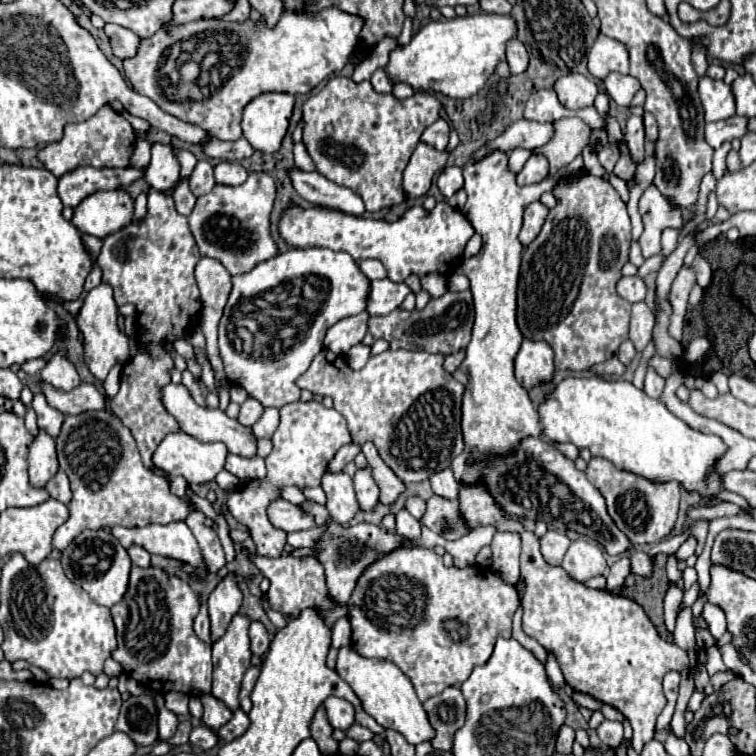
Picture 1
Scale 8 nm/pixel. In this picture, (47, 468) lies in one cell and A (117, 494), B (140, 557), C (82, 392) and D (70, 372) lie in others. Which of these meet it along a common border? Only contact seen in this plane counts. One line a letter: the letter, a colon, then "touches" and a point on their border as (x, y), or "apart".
A: touches (56, 453)
B: apart
C: apart
D: apart

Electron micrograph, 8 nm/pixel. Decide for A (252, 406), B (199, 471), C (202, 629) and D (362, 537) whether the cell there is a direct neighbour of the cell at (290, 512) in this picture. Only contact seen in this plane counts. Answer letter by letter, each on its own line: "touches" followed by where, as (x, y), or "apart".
A: apart
B: apart
C: apart
D: touches (306, 513)

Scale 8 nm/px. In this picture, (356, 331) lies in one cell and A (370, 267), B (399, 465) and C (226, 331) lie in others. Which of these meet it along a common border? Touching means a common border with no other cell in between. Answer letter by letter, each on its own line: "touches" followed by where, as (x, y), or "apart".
A: apart
B: touches (333, 352)
C: touches (335, 323)

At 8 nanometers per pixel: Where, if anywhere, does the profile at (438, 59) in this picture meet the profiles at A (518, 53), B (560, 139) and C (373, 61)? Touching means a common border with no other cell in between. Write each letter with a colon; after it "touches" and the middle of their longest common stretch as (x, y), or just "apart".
A: touches (505, 44)
B: apart
C: touches (388, 56)

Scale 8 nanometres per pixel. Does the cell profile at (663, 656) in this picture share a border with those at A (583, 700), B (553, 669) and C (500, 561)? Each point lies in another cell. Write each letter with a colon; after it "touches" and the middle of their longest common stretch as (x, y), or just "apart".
A: touches (589, 695)
B: touches (558, 664)
C: touches (520, 547)

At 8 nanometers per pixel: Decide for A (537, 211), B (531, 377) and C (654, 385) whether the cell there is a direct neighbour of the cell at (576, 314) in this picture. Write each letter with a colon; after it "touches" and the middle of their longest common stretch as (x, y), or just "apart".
A: touches (539, 230)
B: touches (549, 345)
C: apart

